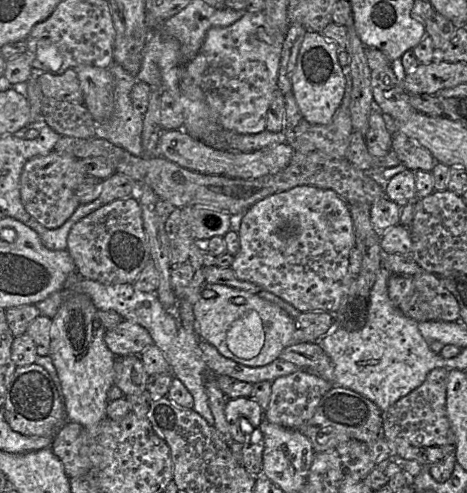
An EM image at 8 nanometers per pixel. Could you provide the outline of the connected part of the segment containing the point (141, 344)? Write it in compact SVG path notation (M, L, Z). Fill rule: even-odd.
M125 319L115 328L105 331L104 341L115 356L140 355L154 344L145 328Z

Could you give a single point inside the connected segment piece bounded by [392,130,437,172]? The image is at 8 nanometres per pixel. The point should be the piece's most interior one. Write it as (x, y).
(415, 157)

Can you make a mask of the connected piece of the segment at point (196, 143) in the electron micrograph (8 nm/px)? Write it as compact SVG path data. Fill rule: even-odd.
M162 130L156 146L156 155L185 169L243 179L256 179L278 173L289 164L294 152L295 150L286 142L253 152L220 150L193 138L183 130Z

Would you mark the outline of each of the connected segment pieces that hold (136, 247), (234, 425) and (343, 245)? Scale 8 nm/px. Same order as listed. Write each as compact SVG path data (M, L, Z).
M134 196L114 200L77 221L68 234L66 250L75 263L78 276L106 285L133 284L150 259L138 200Z
M252 397L229 398L225 405L225 416L233 443L243 444L249 431L260 426L263 410Z
M310 185L256 202L236 220L239 251L230 266L236 278L271 292L300 312L335 314L356 278L349 267L349 255L356 248L350 207L335 191Z

